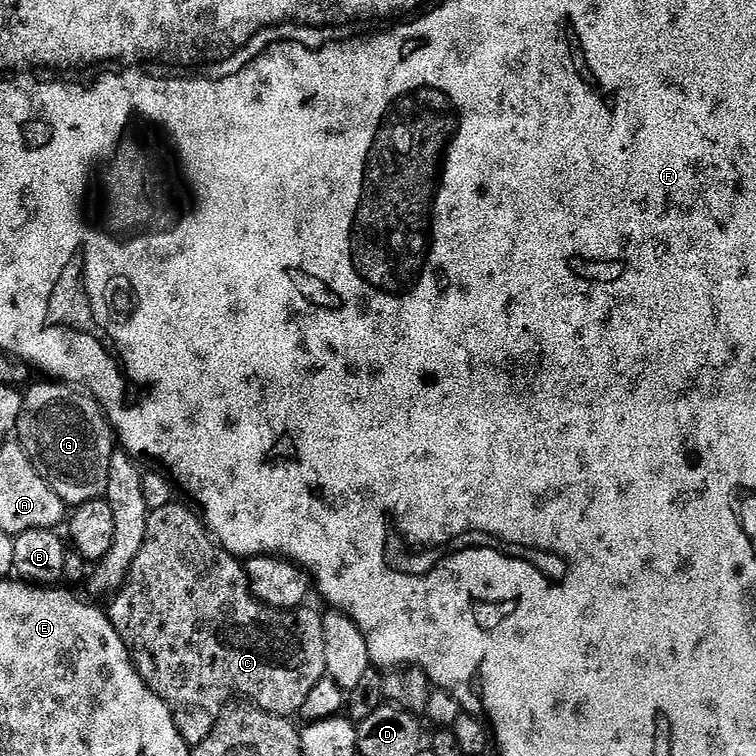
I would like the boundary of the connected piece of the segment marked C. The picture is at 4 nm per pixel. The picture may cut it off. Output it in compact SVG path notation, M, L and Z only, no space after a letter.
M171 502L149 511L142 550L138 550L138 556L134 558L123 584L111 597L112 605L106 608L106 615L112 621L112 631L120 635L124 649L128 651L128 657L132 659L132 664L144 679L144 685L158 698L162 698L162 702L172 711L172 721L178 734L184 739L184 743L195 746L201 744L210 734L210 730L216 724L216 719L225 711L224 703L231 696L245 696L248 702L261 708L264 712L269 712L271 716L288 718L299 713L302 702L306 700L306 694L310 694L310 690L314 690L318 681L325 679L326 673L323 648L324 616L321 613L311 612L308 606L301 606L295 610L281 610L261 604L242 585L241 561L221 548L206 531L201 517L191 507L188 508L183 508L177 502Z

